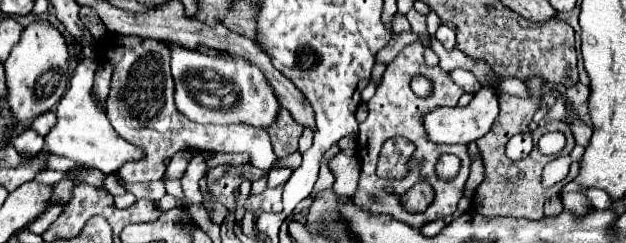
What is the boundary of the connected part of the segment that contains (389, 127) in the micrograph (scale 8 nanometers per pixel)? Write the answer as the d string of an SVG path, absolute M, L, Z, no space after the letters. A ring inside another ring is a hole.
M420 41L410 43L408 47L404 47L404 51L400 51L398 57L392 63L388 63L388 67L384 71L384 77L382 77L382 81L380 81L380 85L376 89L376 95L368 101L368 117L366 117L364 123L360 123L360 133L357 136L358 145L360 146L358 157L360 157L361 163L360 189L354 195L354 199L358 203L366 205L368 211L378 209L378 211L372 211L372 213L392 215L394 219L398 219L402 223L408 223L412 227L422 227L428 221L436 221L436 219L444 219L444 217L452 215L456 211L456 205L458 205L460 197L462 197L462 187L464 187L464 183L468 179L468 171L470 171L470 163L472 161L468 157L466 145L439 145L430 143L428 137L426 137L426 133L424 133L424 127L422 127L422 117L424 117L424 113L432 111L434 107L442 107L442 105L454 107L462 95L464 95L464 89L458 87L454 81L450 81L448 73L444 73L440 67L426 67L424 65L424 61L422 61L422 43ZM416 75L422 75L422 77L426 77L426 79L432 81L432 91L430 91L428 97L418 97L410 89L410 81ZM390 137L406 137L408 141L412 141L416 145L414 159L410 161L410 173L402 181L380 179L376 174L380 147ZM442 153L454 153L456 157L462 159L460 175L454 181L450 181L450 183L438 179L436 173L434 173L434 165L436 165L436 161L438 161L438 157ZM422 181L428 181L432 185L432 189L434 189L434 201L428 205L426 211L422 211L422 213L410 213L410 211L404 209L400 197L404 193L408 193L410 187L414 187L416 183L422 183ZM388 187L392 187L392 193L386 191ZM372 197L376 197L378 201L372 201Z

